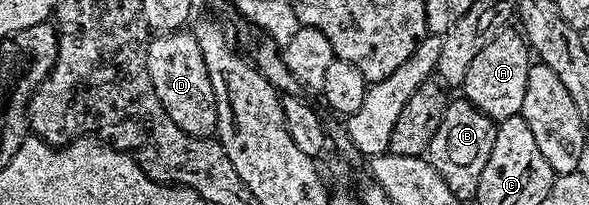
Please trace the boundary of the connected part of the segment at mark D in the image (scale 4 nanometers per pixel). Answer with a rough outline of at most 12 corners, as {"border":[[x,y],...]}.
{"border":[[158,33],[147,69],[167,116],[217,132],[215,78],[196,33]]}

